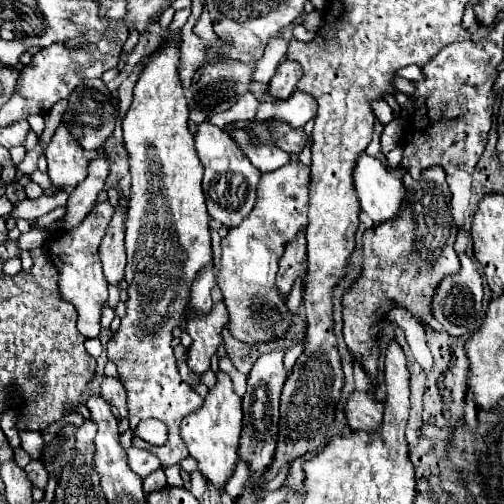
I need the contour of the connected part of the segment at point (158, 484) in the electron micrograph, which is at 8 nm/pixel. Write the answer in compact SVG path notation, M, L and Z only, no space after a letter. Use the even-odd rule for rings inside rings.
M162 469L150 473L146 479L144 479L144 489L146 493L152 493L152 491L158 491L158 489L164 489L166 487L166 475Z

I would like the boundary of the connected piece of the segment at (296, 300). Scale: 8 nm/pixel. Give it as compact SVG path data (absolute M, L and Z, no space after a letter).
M296 279L296 285L292 287L290 297L286 299L286 303L288 303L288 311L294 313L294 315L298 315L302 305L302 279Z

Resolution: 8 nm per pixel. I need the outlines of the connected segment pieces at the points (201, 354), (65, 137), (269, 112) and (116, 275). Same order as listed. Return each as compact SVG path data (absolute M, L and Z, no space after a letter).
M214 303L212 311L204 317L190 319L186 325L186 333L192 337L192 345L188 349L188 367L202 375L210 369L210 361L216 355L218 347L224 343L222 331L228 321L228 311L224 303Z
M64 125L56 129L44 155L48 159L48 177L58 189L76 187L82 179L86 179L88 159Z
M296 91L286 101L278 101L276 105L260 103L256 119L266 121L270 117L276 117L280 121L286 121L290 127L304 127L310 119L316 117L316 111L318 103L314 101L314 97L310 97L310 93Z
M120 209L114 213L108 231L100 245L100 259L104 265L104 277L110 285L118 287L118 283L124 279L124 267L126 267L126 253L124 253L124 215Z

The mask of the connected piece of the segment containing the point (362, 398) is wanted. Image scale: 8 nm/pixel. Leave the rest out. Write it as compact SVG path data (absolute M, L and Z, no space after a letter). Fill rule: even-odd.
M354 393L346 405L346 415L348 415L348 425L352 431L378 431L382 425L384 417L384 405L378 401L372 401L368 393Z

